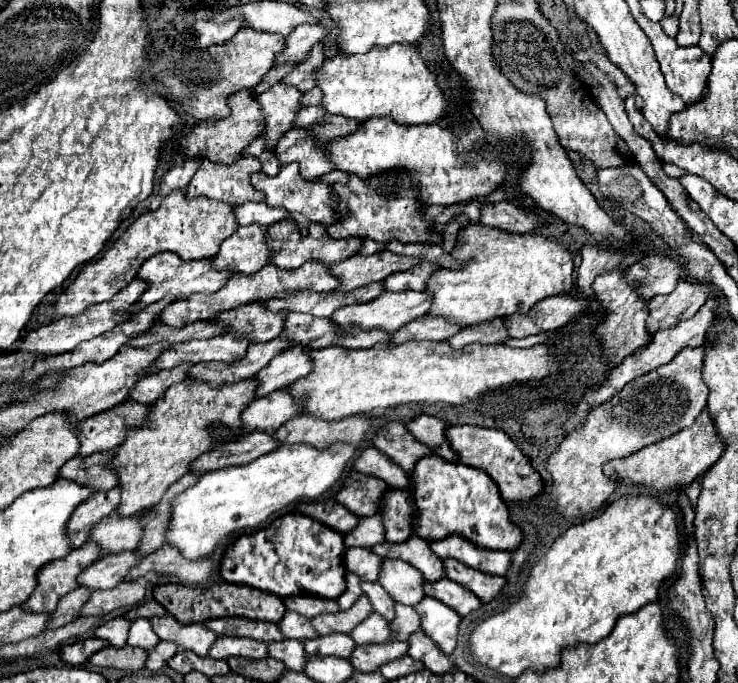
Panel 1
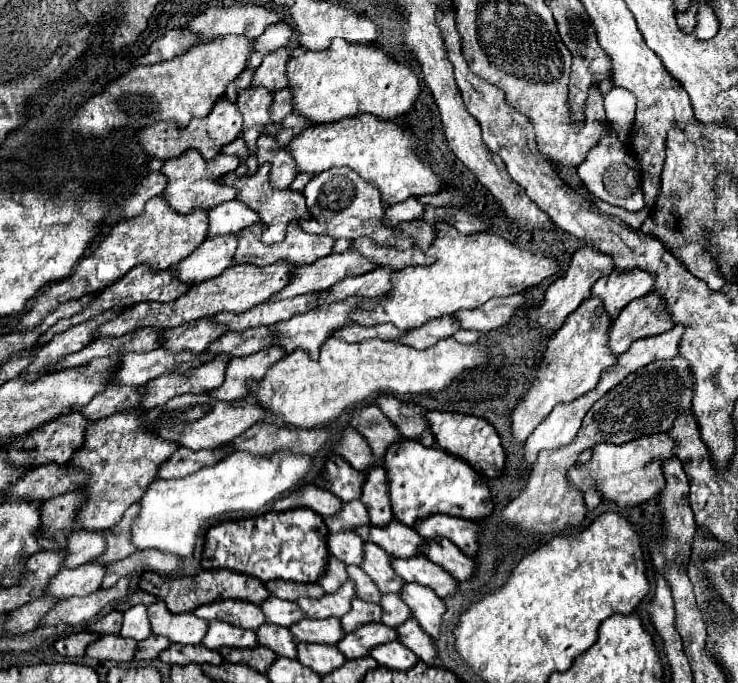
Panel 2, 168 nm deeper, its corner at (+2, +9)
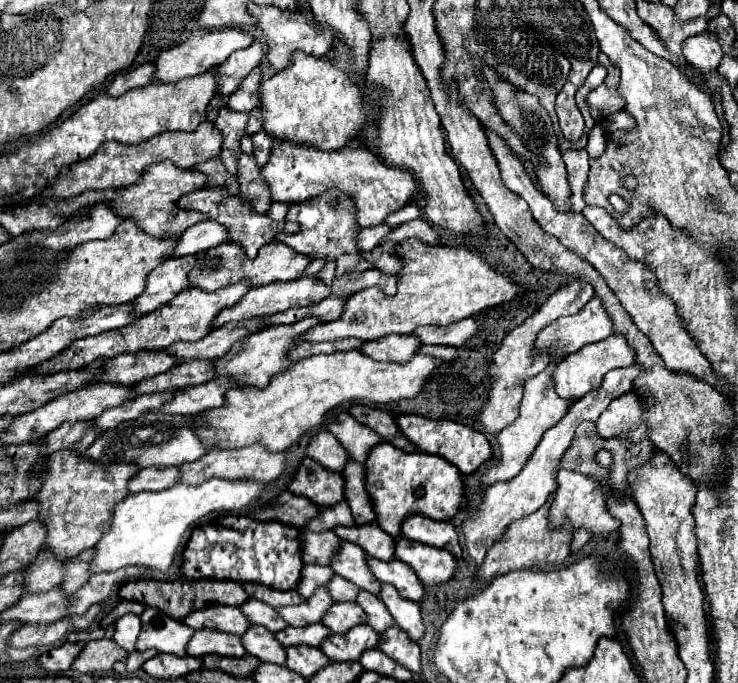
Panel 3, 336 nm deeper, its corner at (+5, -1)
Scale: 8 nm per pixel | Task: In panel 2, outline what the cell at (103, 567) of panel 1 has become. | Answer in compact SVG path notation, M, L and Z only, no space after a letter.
M88 562L78 568L62 568L62 572L50 580L46 594L56 598L86 596L100 588L104 574L106 566L100 562Z

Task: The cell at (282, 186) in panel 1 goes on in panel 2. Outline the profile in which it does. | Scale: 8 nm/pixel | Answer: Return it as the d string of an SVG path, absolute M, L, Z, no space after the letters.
M270 164L260 166L256 174L252 174L252 176L246 178L246 182L244 182L244 178L238 178L238 170L232 172L232 174L228 174L228 176L224 176L222 182L238 188L238 200L246 202L252 210L256 210L260 214L260 222L266 224L264 234L262 234L262 242L266 242L266 244L280 242L284 238L286 228L288 228L288 224L292 220L304 220L306 216L310 216L302 192L294 192L290 188L286 188L286 190L270 188Z

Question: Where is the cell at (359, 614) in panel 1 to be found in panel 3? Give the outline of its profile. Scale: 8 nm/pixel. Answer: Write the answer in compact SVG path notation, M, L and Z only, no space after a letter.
M319 586L319 590L315 590L315 594L311 598L307 598L305 602L301 602L299 606L283 606L279 608L279 616L285 618L285 622L289 626L307 626L307 624L315 624L321 622L323 614L329 610L329 606L333 604L329 592Z

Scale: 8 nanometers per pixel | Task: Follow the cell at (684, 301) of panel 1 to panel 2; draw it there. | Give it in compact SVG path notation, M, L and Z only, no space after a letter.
M650 292L632 300L618 314L618 322L614 318L610 328L610 348L614 354L622 354L632 342L662 334L670 328L674 328L674 320L670 320L670 312L666 312L666 300L662 300L658 292Z

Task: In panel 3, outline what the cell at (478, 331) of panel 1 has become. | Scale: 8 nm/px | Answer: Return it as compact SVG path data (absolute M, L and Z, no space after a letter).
M391 334L391 336L385 336L383 340L365 342L365 346L359 346L359 352L381 362L407 362L415 356L415 350L419 346L421 344L413 334L411 336Z

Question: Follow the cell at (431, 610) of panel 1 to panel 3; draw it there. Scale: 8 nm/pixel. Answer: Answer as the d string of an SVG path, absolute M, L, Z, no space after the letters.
M383 584L381 592L379 592L379 600L387 606L387 610L391 612L395 624L407 632L407 636L417 642L423 636L423 622L421 622L421 610L417 606L417 602L405 600L399 596L399 592L391 586L391 584Z

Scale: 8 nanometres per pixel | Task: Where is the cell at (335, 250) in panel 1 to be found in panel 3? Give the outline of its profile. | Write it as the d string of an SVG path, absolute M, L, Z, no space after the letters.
M223 242L221 246L215 246L215 248L199 254L199 264L195 264L189 274L189 286L199 286L201 290L215 292L223 286L231 286L241 280L247 280L251 288L267 286L273 282L289 282L289 280L299 278L309 262L311 262L311 258L291 250L289 246L285 246L281 242L271 242L271 244L263 246L263 250L259 250L255 260L245 258L243 250L237 244Z

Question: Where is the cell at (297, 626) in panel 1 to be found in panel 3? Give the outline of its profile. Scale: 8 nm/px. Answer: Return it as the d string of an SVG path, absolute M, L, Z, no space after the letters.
M249 598L249 600L241 606L241 612L249 618L251 624L261 624L261 626L265 626L267 630L271 630L273 634L287 628L287 622L277 614L277 610L271 608L271 606L267 606L267 604L263 604L263 602L259 602L259 600Z

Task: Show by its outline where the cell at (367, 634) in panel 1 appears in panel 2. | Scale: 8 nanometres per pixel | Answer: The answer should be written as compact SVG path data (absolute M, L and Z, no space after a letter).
M354 600L352 602L352 610L340 618L340 624L344 628L344 632L354 632L356 628L370 624L370 622L380 622L382 618L382 608L380 604L372 604L372 602L364 602L364 600Z

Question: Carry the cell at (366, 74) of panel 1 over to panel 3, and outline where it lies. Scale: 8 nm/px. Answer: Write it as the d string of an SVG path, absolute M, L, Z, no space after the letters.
M295 52L293 66L261 82L259 92L263 130L279 140L315 146L319 150L339 150L359 134L361 122L365 120L361 88L345 78L345 74L329 60L307 56L303 52Z

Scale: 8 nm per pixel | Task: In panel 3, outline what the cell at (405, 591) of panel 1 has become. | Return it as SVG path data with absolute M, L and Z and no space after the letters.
M343 542L343 550L339 550L339 558L335 558L335 562L331 562L331 570L337 576L343 576L345 580L353 582L361 590L379 594L381 584L371 574L365 558L367 558L367 554L359 546L355 546L351 542Z

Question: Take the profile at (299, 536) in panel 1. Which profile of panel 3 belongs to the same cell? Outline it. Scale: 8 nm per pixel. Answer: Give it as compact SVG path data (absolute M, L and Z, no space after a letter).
M221 516L211 524L197 526L183 550L181 574L191 580L201 578L217 578L217 580L233 580L233 582L257 582L275 590L291 590L297 586L303 570L301 560L301 542L299 530L291 526L283 526L279 522L261 522L251 516Z

